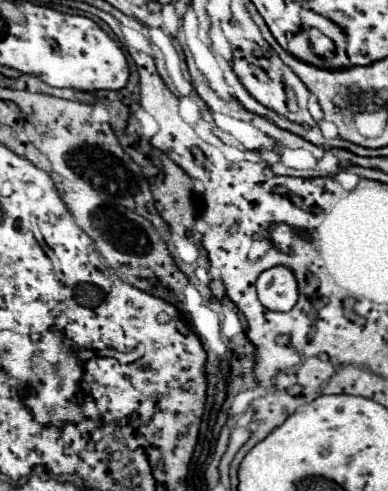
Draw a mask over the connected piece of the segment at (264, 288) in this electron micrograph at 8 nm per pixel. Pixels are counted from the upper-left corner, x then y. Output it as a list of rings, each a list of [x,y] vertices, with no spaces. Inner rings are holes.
[[[273,266],[261,272],[257,280],[257,294],[265,308],[275,312],[289,312],[299,298],[295,274],[287,266]]]

